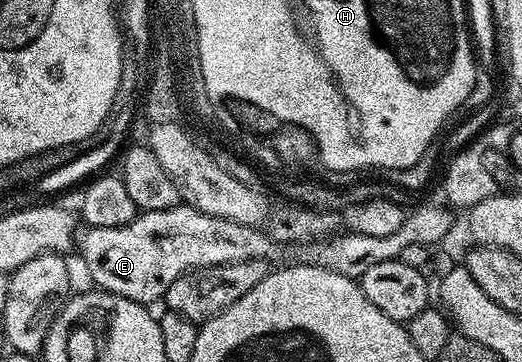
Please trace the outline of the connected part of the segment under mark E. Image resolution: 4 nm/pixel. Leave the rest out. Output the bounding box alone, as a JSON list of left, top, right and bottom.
[79,204,266,304]

